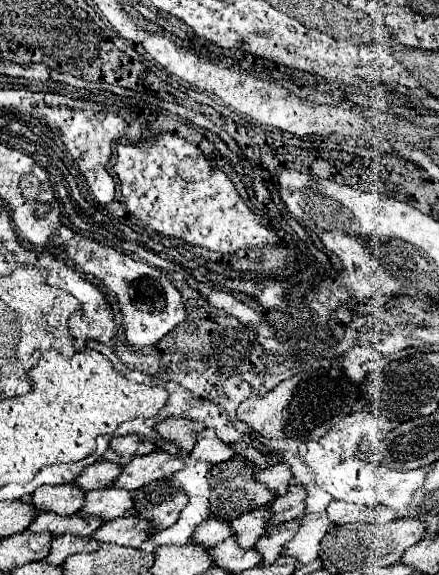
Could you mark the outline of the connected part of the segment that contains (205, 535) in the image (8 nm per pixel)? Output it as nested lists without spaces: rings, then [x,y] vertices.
[[[208,518],[196,526],[190,542],[196,546],[202,546],[202,548],[214,548],[216,544],[220,544],[222,540],[226,540],[230,536],[232,536],[232,530],[230,530],[228,522]]]

